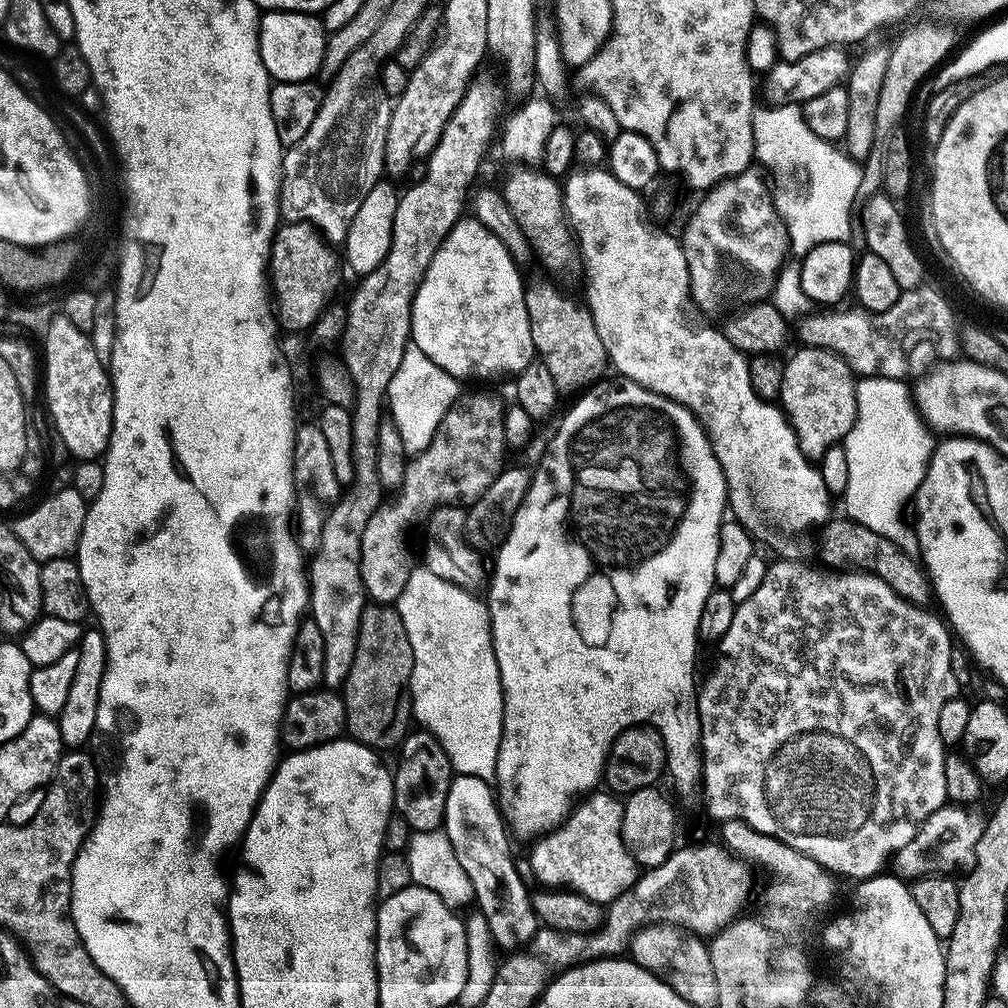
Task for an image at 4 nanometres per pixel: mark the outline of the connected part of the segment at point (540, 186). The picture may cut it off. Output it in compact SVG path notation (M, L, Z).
M524 168L502 184L506 202L514 210L514 218L518 218L518 226L522 226L522 234L532 243L532 250L537 261L541 260L552 272L560 272L578 260L578 243L568 223L564 211L564 194L562 184L555 176L543 170Z

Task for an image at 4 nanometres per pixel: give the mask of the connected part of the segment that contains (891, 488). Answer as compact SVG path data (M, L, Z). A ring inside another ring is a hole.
M866 376L856 381L856 421L847 436L842 441L842 447L846 450L846 462L850 465L850 482L846 486L842 497L842 503L846 511L847 519L857 520L862 526L870 526L870 530L874 530L874 534L882 534L882 538L890 538L890 542L894 542L894 546L898 546L898 550L902 550L906 554L914 557L919 557L920 543L916 537L915 527L911 523L904 521L904 507L909 507L910 501L915 497L918 486L924 481L924 475L928 469L928 464L932 460L934 451L933 433L930 431L927 424L924 423L924 417L916 408L916 401L913 393L910 391L909 385L902 380L894 378L886 378L885 376Z

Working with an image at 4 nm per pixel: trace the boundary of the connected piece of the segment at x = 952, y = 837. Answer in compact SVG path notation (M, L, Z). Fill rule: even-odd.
M951 802L934 810L934 814L922 822L914 838L910 838L910 842L906 842L906 846L892 857L890 864L896 867L893 868L895 875L905 882L915 882L927 876L951 877L956 874L954 872L967 874L976 861L978 838L982 838L985 826L985 821L979 820L972 812L975 811Z

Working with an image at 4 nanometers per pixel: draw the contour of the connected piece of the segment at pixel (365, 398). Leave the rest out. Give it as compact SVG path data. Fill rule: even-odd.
M394 232L386 258L359 281L338 340L339 355L352 379L353 480L343 489L340 499L329 507L332 509L327 509L324 523L318 529L320 545L316 548L316 557L310 560L310 619L322 630L322 642L326 646L323 687L328 690L343 689L354 663L354 652L358 650L358 632L366 603L360 569L362 530L366 530L366 522L370 522L382 503L378 426L386 416L390 378L398 374L402 354L406 354L412 338L412 303L432 261L430 252L435 252L434 242L418 246L416 242L408 242L404 232Z

